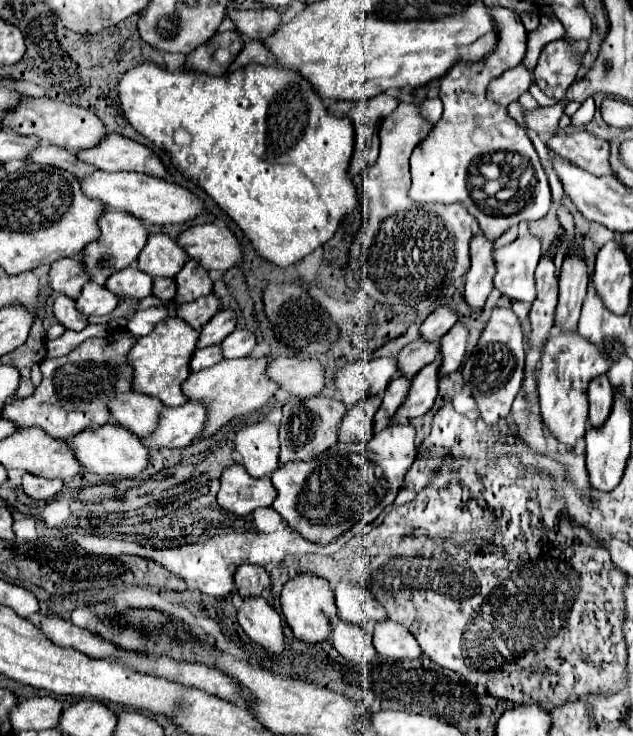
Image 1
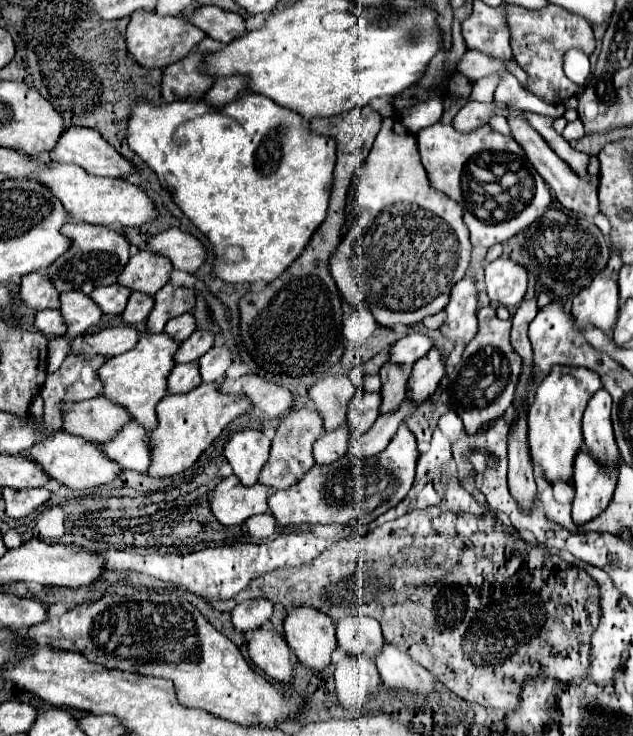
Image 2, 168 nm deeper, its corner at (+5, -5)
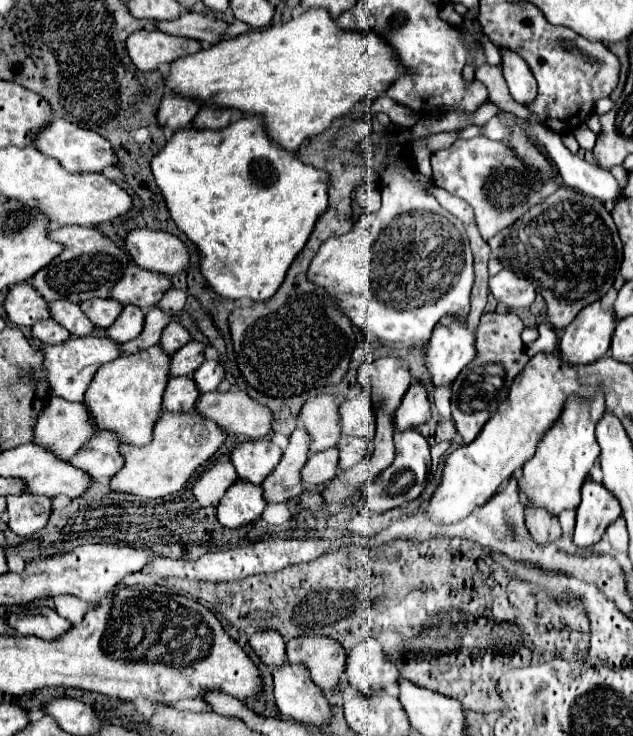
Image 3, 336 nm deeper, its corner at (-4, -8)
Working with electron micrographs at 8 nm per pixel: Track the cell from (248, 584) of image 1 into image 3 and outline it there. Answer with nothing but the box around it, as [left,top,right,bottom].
[250,632,286,666]

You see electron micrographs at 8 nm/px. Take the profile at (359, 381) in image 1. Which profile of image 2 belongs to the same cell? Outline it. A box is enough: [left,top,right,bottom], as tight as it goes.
[309,373,357,431]

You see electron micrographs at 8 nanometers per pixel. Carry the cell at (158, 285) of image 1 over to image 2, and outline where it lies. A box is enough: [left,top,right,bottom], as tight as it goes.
[123,293,153,325]

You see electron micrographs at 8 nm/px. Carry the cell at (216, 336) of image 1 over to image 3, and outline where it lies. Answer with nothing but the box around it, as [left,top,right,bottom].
[170,342,204,376]

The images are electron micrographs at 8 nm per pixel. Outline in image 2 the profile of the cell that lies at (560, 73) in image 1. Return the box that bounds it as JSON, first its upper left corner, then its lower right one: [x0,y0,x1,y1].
[507,5,596,103]

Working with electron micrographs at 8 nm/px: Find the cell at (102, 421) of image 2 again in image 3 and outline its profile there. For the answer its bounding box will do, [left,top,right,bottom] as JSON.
[32,398,98,460]

